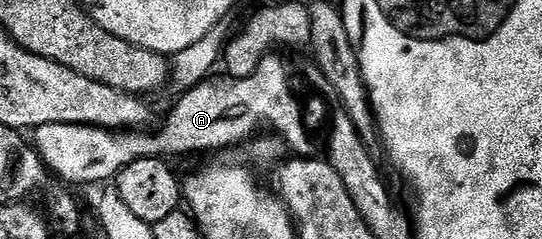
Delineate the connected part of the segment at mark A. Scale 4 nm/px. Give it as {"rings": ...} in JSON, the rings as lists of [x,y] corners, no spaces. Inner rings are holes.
{"rings":[[[275,52],[267,54],[249,76],[212,76],[192,90],[182,91],[156,134],[143,134],[147,132],[138,129],[106,130],[81,124],[45,124],[35,127],[33,145],[39,151],[44,167],[54,177],[56,174],[75,186],[110,183],[122,170],[129,168],[133,160],[171,156],[167,154],[199,154],[202,150],[223,150],[226,146],[247,144],[262,131],[259,130],[262,126],[267,125],[275,129],[272,131],[290,149],[292,146],[296,150],[296,155],[310,155],[311,138],[303,123],[303,110],[299,107],[298,96],[291,91],[293,74],[287,71],[279,56]]]}

